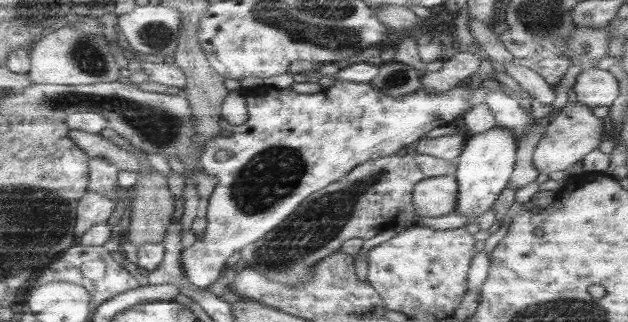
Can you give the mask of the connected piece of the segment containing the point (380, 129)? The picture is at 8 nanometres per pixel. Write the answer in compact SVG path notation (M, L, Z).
M484 77L483 83L474 91L470 91L468 84L459 84L444 94L430 94L422 87L412 94L390 96L371 82L339 79L332 88L314 94L299 94L291 87L245 91L249 119L244 124L235 125L224 118L221 125L225 133L211 140L202 150L201 163L205 166L206 175L218 177L219 182L205 205L208 227L204 238L186 248L183 254L183 265L190 282L203 289L210 288L224 274L226 262L236 252L271 234L316 192L343 179L362 164L398 154L423 139L434 128L440 128L460 115L464 119L470 108L476 103L484 103L490 92L498 90L500 85L493 77Z

